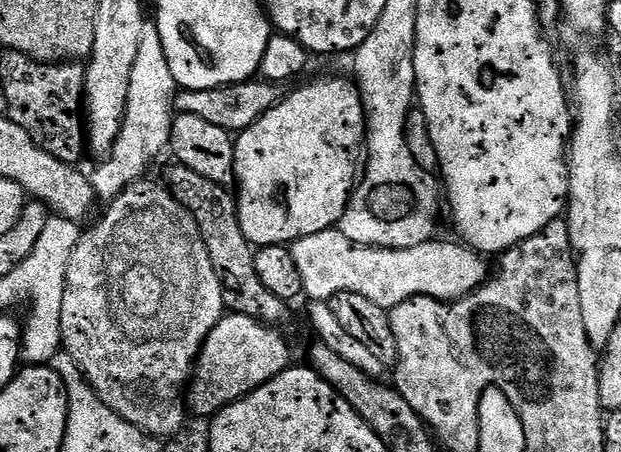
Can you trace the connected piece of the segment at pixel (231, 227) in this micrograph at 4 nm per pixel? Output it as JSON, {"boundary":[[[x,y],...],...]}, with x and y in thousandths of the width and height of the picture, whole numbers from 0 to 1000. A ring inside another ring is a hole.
{"boundary":[[[280,365],[280,372],[275,374],[271,412],[274,425],[283,436],[283,445],[296,451],[312,473],[316,498],[322,498],[322,515],[329,524],[329,542],[335,546],[341,586],[348,593],[357,619],[357,655],[364,668],[364,688],[380,697],[398,697],[430,719],[454,719],[448,715],[454,715],[461,706],[462,664],[432,648],[432,639],[425,639],[425,631],[419,631],[419,613],[412,613],[411,549],[396,531],[393,515],[386,507],[383,454],[378,434],[348,400],[335,400],[335,392],[322,392],[322,383],[309,383],[309,374],[291,365]]]}

